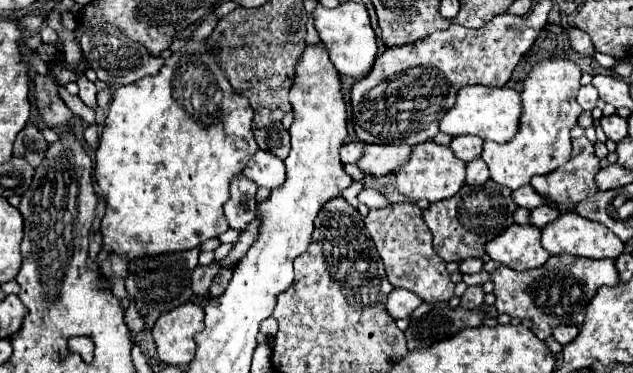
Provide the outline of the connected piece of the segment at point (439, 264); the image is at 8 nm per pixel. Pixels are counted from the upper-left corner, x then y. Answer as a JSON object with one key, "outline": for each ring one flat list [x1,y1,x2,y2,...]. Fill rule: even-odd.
{"outline":[[414,202,372,208,364,218,364,224,384,262,388,282,394,288,410,290,418,294,426,304,448,302,454,296,454,284,446,270,446,262,440,260,440,256,436,256,432,248,432,232,422,218,422,208,418,208]]}

